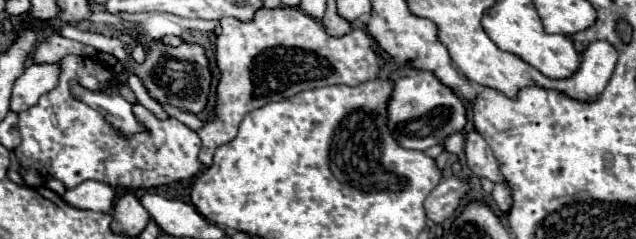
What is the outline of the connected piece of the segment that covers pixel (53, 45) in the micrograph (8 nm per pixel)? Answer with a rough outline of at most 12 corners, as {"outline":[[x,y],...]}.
{"outline":[[54,32],[34,52],[34,62],[60,62],[68,54],[98,50]]}

